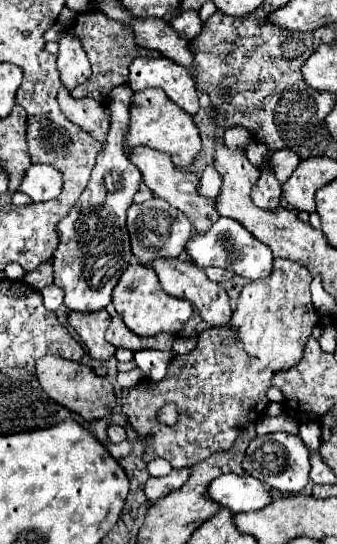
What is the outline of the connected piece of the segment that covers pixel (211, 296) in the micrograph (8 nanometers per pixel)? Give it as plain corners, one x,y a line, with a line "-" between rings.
156,258
156,260
150,262
150,266
156,270
156,274
160,278
160,284
162,284
162,290
170,296
190,300
194,304
194,308
200,312
200,316
210,326
228,326
230,324
232,310
230,310
230,304
228,304
228,294
220,284
210,282
202,268
194,266
192,262
184,262
180,258

